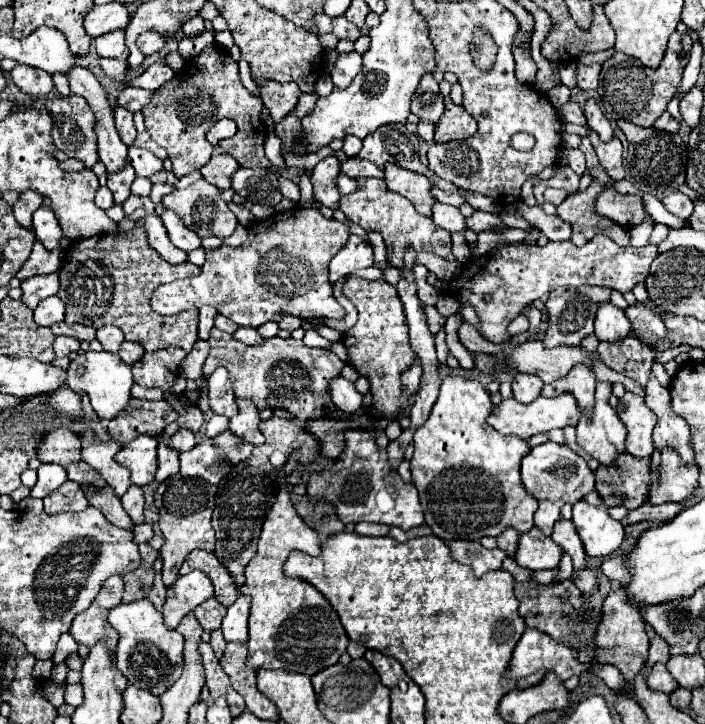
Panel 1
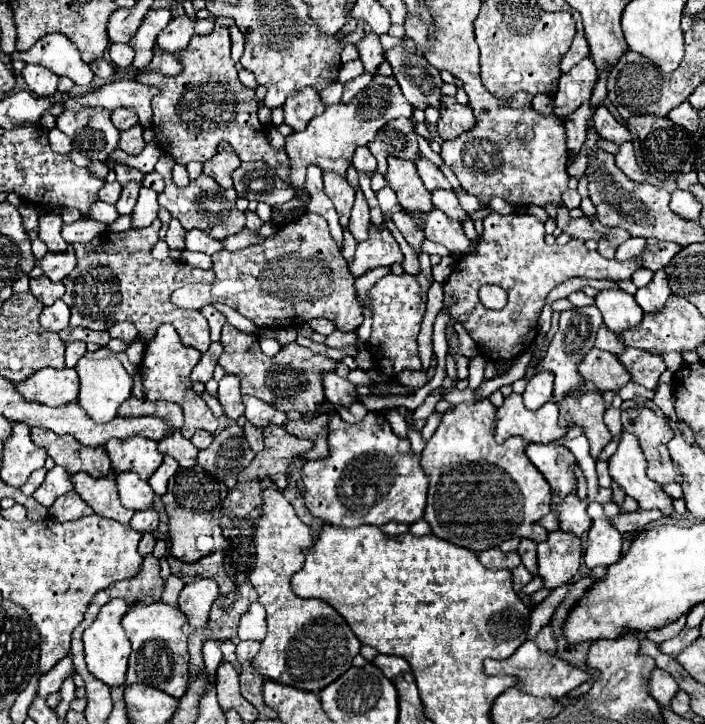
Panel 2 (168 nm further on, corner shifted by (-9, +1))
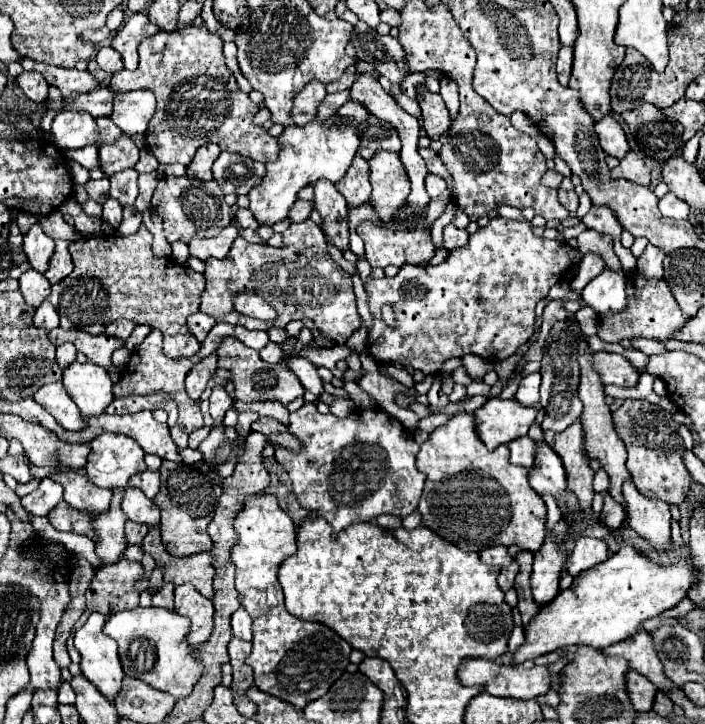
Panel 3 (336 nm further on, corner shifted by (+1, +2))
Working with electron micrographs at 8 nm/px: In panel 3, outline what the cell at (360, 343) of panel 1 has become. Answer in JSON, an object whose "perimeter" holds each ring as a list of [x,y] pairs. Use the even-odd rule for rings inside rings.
{"perimeter":[[[494,218],[486,228],[480,228],[470,236],[468,246],[452,250],[450,256],[438,266],[406,264],[394,278],[368,278],[366,292],[370,296],[370,312],[374,316],[374,326],[368,334],[368,350],[376,362],[412,364],[424,374],[438,374],[446,360],[462,358],[466,354],[476,354],[488,362],[502,362],[534,334],[534,306],[546,298],[548,290],[562,278],[572,262],[580,260],[582,254],[566,242],[534,236],[529,221],[512,222],[506,218]],[[384,304],[394,308],[398,322],[396,330],[388,328],[380,316],[380,308]]]}

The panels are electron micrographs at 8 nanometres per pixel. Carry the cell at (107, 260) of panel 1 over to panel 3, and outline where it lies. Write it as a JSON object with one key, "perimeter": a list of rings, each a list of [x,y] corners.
{"perimeter":[[[140,226],[136,234],[130,236],[90,236],[72,242],[70,254],[74,260],[74,272],[62,282],[52,286],[48,300],[60,314],[60,328],[64,330],[84,330],[88,334],[104,334],[106,324],[126,318],[136,324],[146,324],[164,334],[164,356],[166,358],[192,358],[200,344],[188,332],[186,320],[200,306],[200,294],[204,290],[204,276],[188,266],[174,262],[172,258],[156,258],[152,254],[152,234],[146,226]]]}

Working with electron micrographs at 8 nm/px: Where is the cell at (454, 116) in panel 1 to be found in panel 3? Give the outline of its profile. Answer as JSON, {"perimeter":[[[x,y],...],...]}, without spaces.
{"perimeter":[[[426,86],[418,90],[416,96],[420,108],[422,108],[422,128],[426,130],[430,140],[440,140],[444,132],[450,128],[450,114],[440,98],[440,94],[428,92]]]}

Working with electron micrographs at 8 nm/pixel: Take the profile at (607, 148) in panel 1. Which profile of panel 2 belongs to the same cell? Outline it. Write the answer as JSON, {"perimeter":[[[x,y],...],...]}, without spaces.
{"perimeter":[[[622,143],[618,147],[618,153],[614,155],[616,157],[616,165],[624,171],[624,175],[636,183],[642,183],[644,181],[644,175],[636,163],[636,157],[634,157],[634,149],[632,149],[632,143]]]}

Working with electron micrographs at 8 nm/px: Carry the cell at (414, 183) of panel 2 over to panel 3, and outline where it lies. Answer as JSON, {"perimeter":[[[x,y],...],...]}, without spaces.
{"perimeter":[[[378,150],[378,154],[368,160],[368,164],[372,184],[372,196],[368,204],[382,222],[390,222],[394,212],[406,202],[410,194],[410,180],[400,156],[394,152]]]}

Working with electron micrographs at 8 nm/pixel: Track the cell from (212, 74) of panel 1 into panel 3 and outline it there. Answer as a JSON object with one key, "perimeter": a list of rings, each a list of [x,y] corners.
{"perimeter":[[[204,26],[200,28],[182,28],[176,32],[158,32],[140,44],[140,64],[134,72],[122,70],[116,72],[110,80],[110,86],[114,90],[138,90],[138,88],[148,88],[156,94],[158,108],[156,114],[152,116],[148,130],[146,130],[146,146],[148,150],[156,156],[158,162],[162,164],[188,164],[196,150],[204,144],[218,144],[222,150],[238,152],[246,158],[258,160],[258,162],[274,162],[276,160],[276,138],[272,138],[262,126],[254,124],[254,116],[260,110],[258,104],[254,104],[248,94],[240,92],[234,74],[228,70],[222,54],[222,40],[218,34],[210,34]]]}

